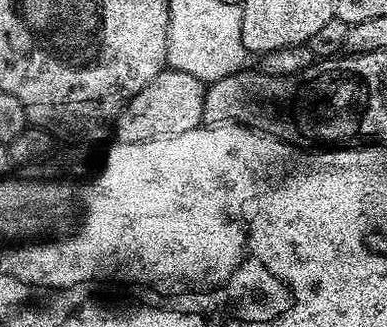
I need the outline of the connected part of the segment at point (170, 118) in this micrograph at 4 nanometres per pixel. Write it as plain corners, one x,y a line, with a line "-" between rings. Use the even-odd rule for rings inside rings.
166,69
161,71
122,109
115,124
115,139
118,143
138,143
163,137
175,137
202,126
205,114
206,84
189,73

